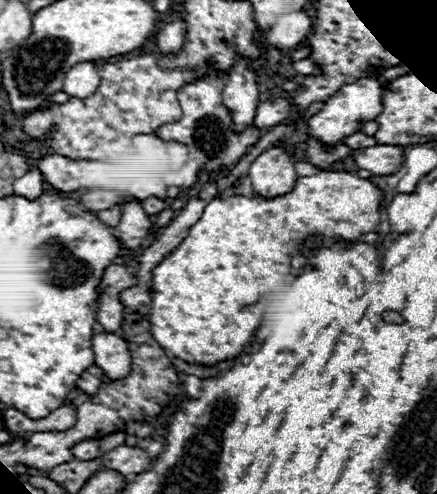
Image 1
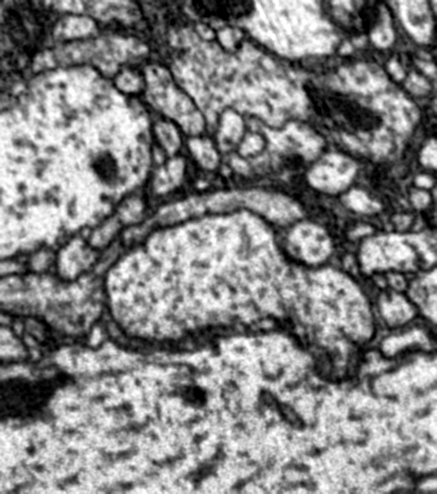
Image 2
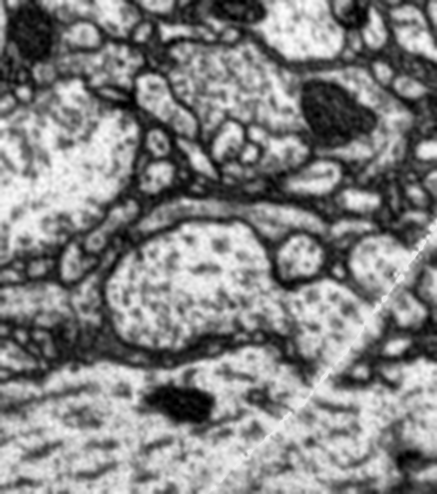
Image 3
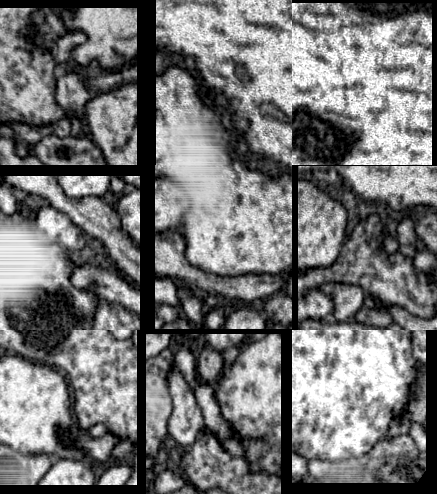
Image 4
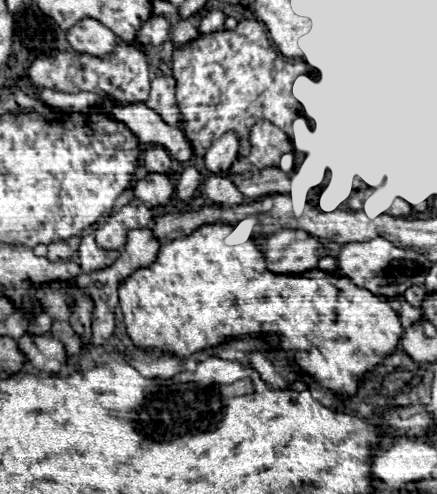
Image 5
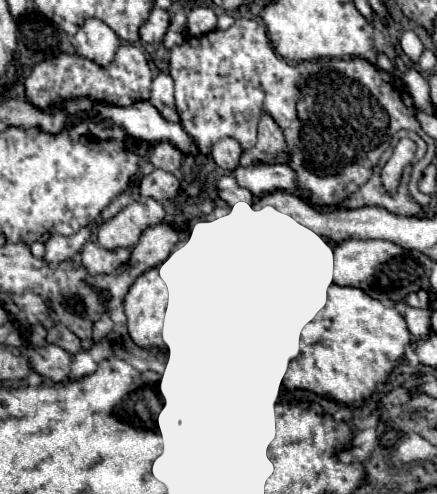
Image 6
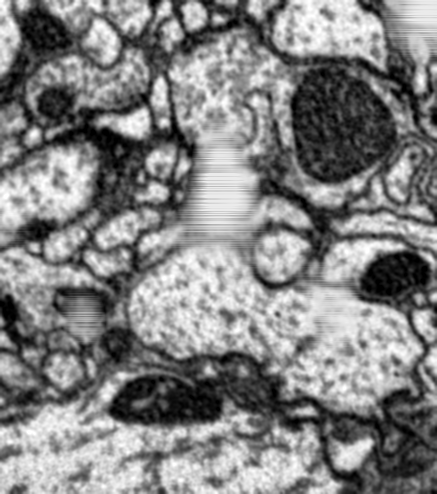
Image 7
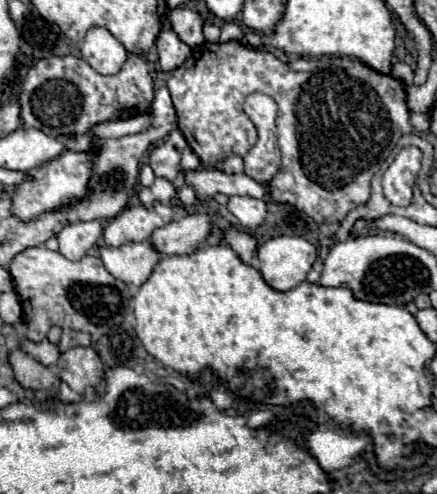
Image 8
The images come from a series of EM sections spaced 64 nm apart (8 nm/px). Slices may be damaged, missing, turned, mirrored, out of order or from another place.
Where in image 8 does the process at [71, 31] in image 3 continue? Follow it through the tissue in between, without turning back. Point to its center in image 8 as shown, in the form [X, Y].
[102, 50]

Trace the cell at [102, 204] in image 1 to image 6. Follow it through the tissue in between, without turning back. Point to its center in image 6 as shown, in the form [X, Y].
[166, 155]

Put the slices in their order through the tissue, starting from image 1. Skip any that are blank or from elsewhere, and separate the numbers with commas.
1, 2, 3, 4, 5, 6, 7, 8

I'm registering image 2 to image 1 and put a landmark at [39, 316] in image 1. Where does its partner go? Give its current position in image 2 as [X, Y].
[56, 183]

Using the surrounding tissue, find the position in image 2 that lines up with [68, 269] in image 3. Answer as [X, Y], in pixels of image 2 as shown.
[75, 261]

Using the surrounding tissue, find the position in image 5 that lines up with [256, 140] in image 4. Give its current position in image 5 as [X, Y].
[249, 354]

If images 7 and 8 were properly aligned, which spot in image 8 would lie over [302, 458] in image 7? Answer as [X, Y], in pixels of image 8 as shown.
[295, 453]

